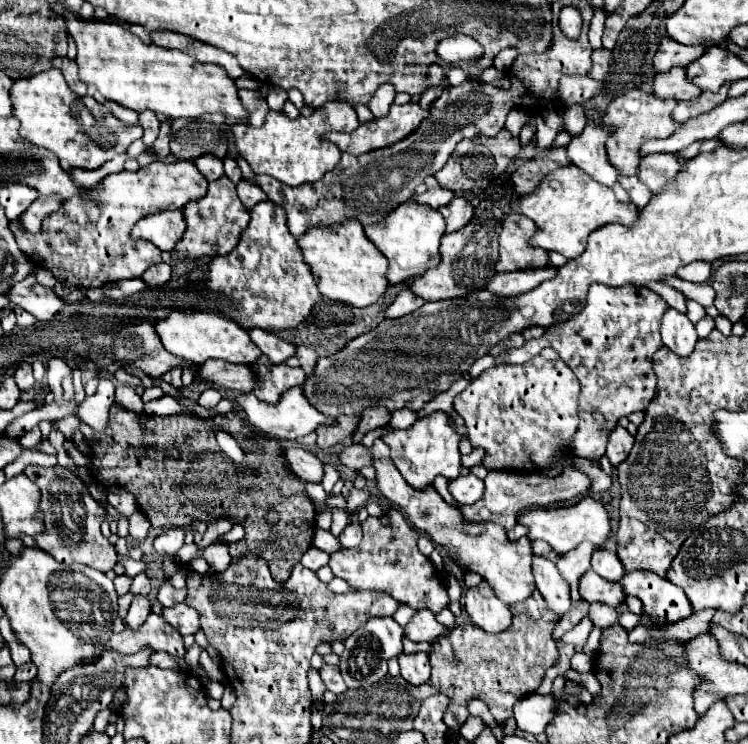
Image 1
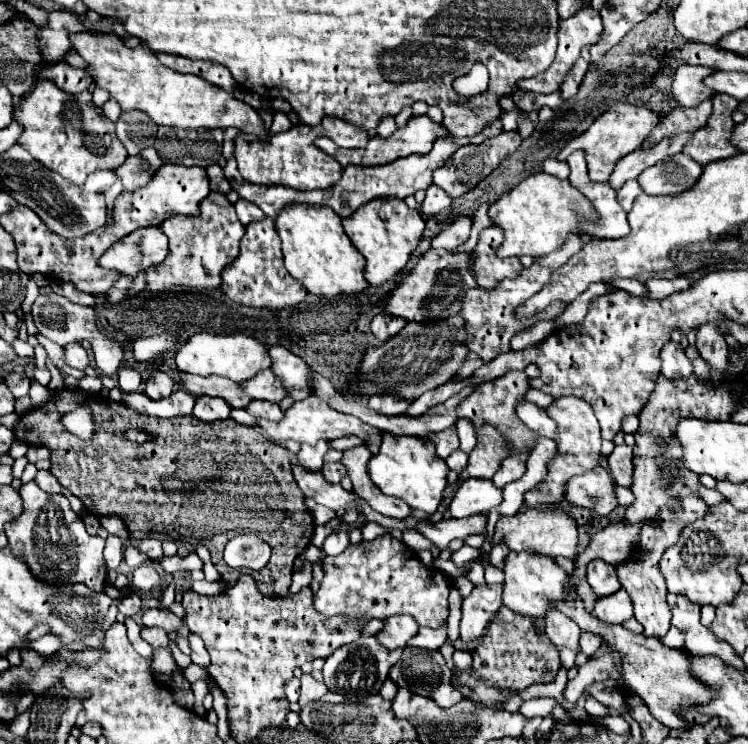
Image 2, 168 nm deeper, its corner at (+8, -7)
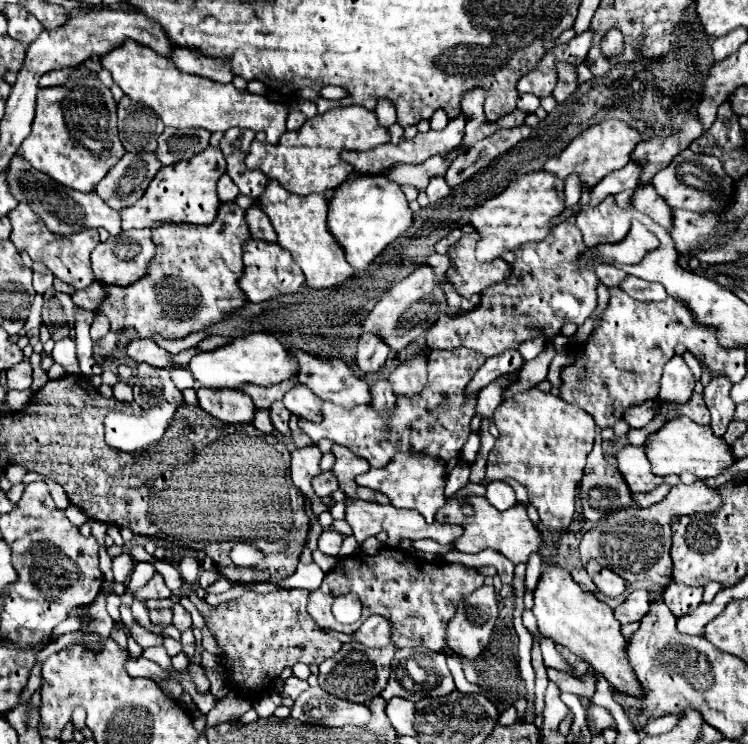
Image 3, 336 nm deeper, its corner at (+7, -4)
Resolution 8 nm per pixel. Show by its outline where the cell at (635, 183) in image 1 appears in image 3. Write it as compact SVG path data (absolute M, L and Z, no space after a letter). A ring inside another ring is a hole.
M644 184L638 186L630 198L630 204L634 210L640 210L644 214L648 214L654 222L658 222L660 226L664 226L666 230L670 230L672 226L672 214L668 204L664 204L664 198L656 194L656 190L652 188L652 184Z

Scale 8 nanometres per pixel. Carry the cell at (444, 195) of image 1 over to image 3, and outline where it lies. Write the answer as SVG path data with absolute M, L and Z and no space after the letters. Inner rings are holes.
M432 178L430 180L430 184L428 184L428 188L426 188L426 194L428 194L428 198L430 198L430 204L436 204L438 200L442 200L442 198L446 198L448 194L450 194L450 188L448 188L448 184L444 182L444 178Z

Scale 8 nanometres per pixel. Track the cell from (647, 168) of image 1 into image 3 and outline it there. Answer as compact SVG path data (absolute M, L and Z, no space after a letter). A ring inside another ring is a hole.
M686 148L668 164L668 168L656 172L656 176L652 178L652 186L670 208L704 212L704 210L720 210L724 204L728 204L732 192L732 178L724 172L720 160L716 160L714 156L692 154L690 148Z

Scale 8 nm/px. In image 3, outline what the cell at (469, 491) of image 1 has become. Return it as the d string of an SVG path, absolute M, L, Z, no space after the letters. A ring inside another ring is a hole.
M506 482L486 484L486 496L484 498L498 510L508 510L516 504L516 494L514 494L512 486Z

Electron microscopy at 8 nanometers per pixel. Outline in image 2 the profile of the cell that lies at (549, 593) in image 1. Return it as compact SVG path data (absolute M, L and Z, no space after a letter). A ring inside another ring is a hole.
M547 613L547 619L545 619L547 627L545 627L545 633L547 637L551 639L551 643L555 647L569 647L573 649L575 653L579 653L579 627L575 623L571 623L571 619L563 613Z

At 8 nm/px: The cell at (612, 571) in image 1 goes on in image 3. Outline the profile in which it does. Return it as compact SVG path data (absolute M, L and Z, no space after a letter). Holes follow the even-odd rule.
M590 560L586 570L588 570L588 576L592 578L592 582L596 584L596 588L610 598L616 598L626 590L626 582L610 568L600 566L596 560Z

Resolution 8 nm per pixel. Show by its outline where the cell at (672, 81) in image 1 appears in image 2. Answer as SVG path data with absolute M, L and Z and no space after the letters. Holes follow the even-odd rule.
M681 65L673 79L673 91L671 91L673 99L679 101L683 107L695 107L703 99L711 99L715 91L703 85L703 79L711 73L715 73L715 69L711 67Z

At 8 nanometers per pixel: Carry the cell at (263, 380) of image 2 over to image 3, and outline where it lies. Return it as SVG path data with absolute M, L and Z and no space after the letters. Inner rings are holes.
M302 384L290 388L290 390L284 394L282 402L284 402L284 406L286 406L292 414L296 414L296 416L304 416L306 420L312 420L312 422L320 420L320 404L322 404L322 400L316 398L314 392L308 390L308 388L302 386Z

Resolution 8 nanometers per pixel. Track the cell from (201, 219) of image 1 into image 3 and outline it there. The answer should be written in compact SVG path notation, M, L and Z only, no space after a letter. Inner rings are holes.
M222 202L210 226L162 224L154 228L156 256L152 266L148 266L148 276L130 286L108 286L108 296L100 306L110 320L110 330L118 334L120 354L124 354L122 348L130 342L130 338L120 334L124 328L152 328L138 330L140 338L148 338L154 332L164 338L182 338L242 308L246 296L238 288L238 278L244 268L242 244L248 236L244 210L234 202Z

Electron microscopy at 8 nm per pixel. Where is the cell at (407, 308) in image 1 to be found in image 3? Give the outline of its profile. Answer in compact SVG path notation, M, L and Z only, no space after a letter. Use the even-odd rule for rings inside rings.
M362 334L360 340L358 340L356 362L358 362L362 372L374 374L386 362L388 352L390 352L390 348L388 348L388 344L380 336L376 336L376 334Z

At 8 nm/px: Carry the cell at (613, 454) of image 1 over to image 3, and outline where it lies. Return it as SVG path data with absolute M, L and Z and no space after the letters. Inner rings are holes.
M628 444L618 450L616 460L618 460L620 474L632 492L650 492L658 488L660 484L670 484L670 486L680 484L678 476L654 476L652 474L648 458L644 454L644 446Z

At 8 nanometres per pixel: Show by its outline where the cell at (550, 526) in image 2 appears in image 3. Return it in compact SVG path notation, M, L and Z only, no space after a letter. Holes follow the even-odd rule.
M466 496L466 500L474 506L476 514L472 518L460 514L460 500L446 502L444 508L440 508L440 512L436 512L438 522L452 522L452 524L462 524L464 526L464 534L460 536L460 540L454 542L454 546L460 552L478 554L480 550L492 548L492 550L504 554L514 564L526 564L532 552L542 552L546 548L544 534L532 524L524 506L512 506L508 510L500 512L500 510L492 508L482 496Z

